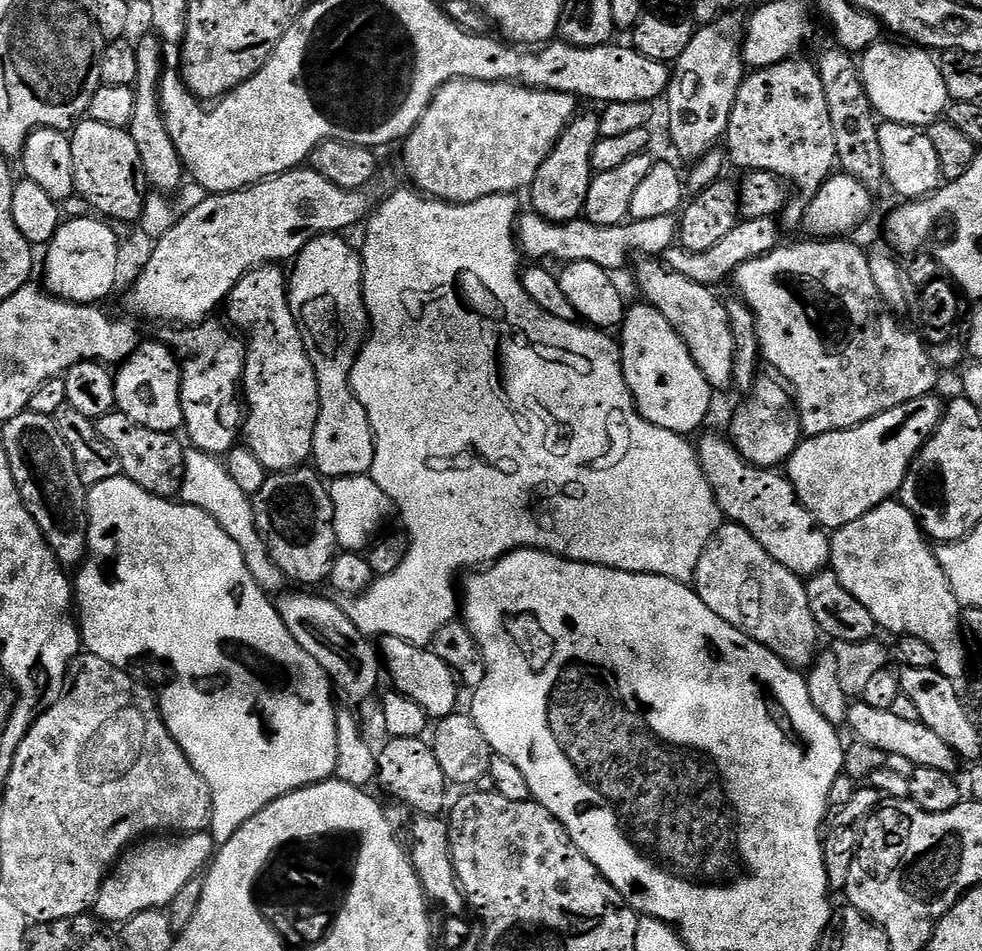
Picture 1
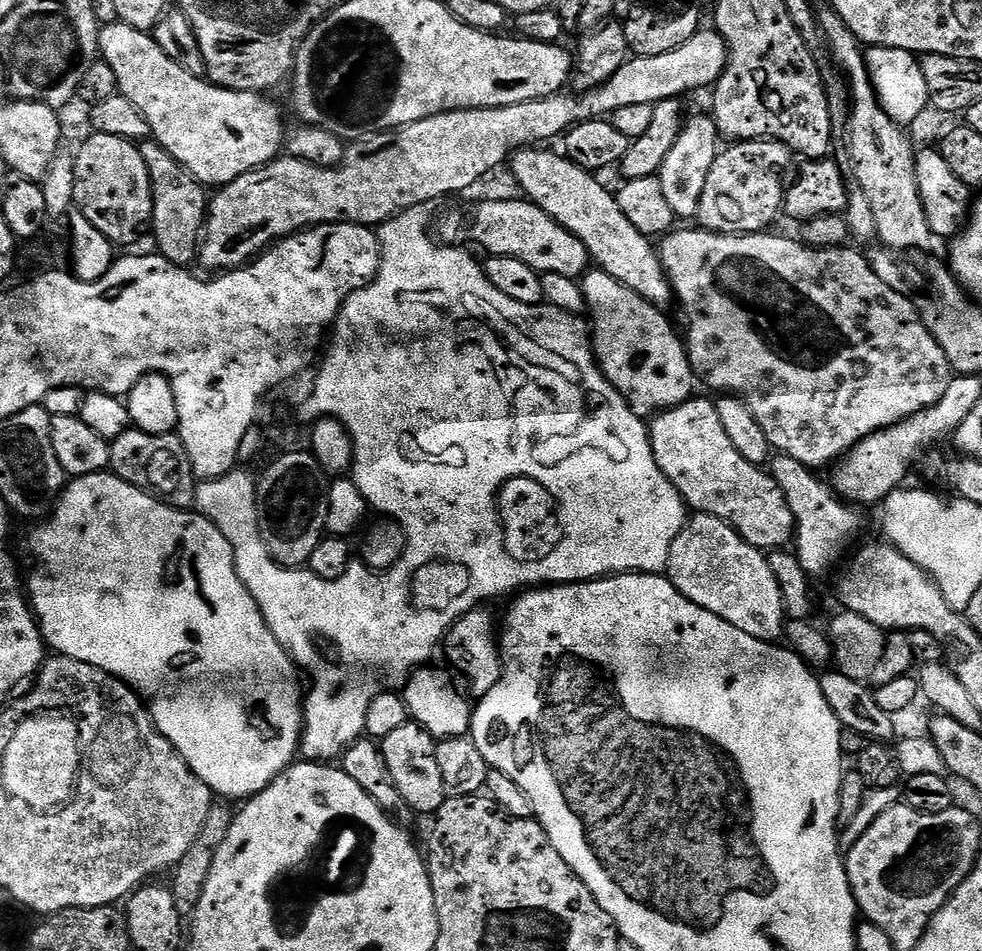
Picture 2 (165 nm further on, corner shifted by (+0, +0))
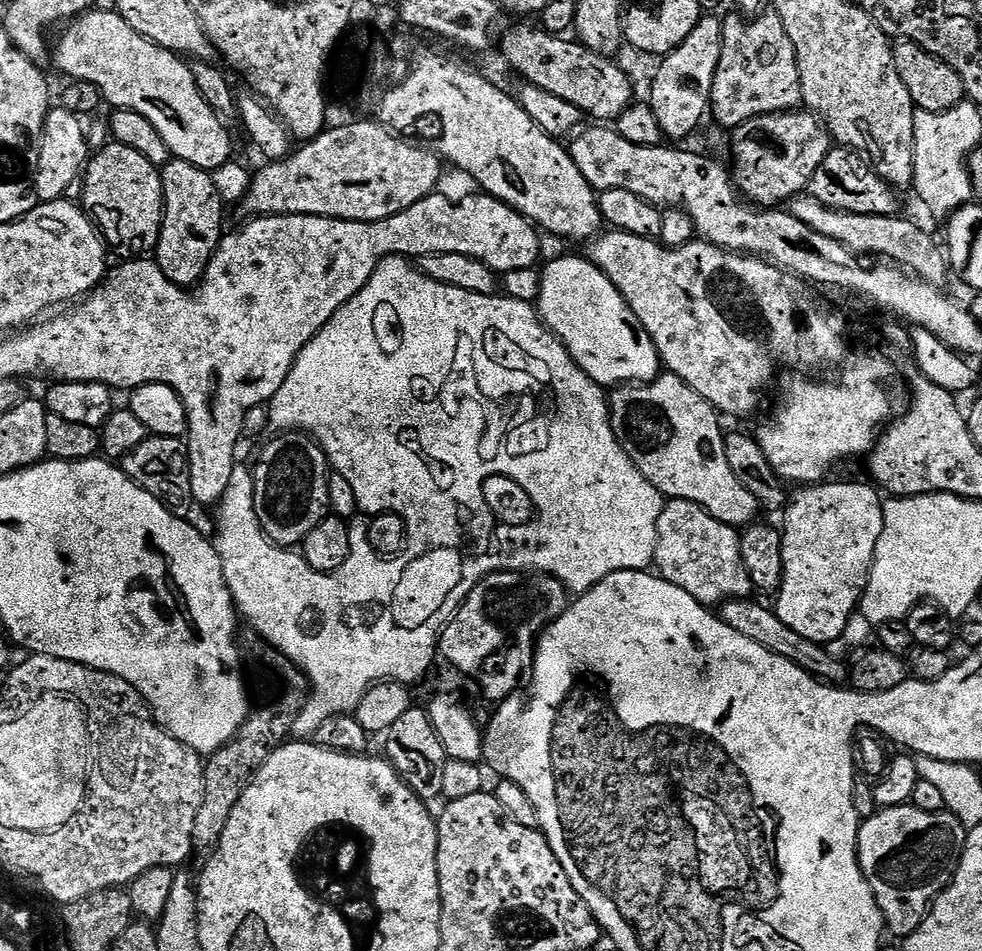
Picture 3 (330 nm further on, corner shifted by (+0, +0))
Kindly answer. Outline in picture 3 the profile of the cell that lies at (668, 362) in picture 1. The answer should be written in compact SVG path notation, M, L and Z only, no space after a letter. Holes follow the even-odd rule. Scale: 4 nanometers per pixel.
M583 255L560 256L540 272L540 317L568 347L576 365L601 386L639 386L662 372L660 352L622 294Z

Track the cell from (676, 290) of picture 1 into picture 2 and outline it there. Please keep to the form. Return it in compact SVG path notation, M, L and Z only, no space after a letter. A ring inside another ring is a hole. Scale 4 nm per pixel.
M529 146L511 157L512 176L520 183L524 191L521 193L579 238L586 246L591 263L599 271L610 274L610 278L622 282L622 286L634 290L634 294L657 308L667 309L667 304L673 303L674 293L660 264L657 245L622 214L622 206L618 206L615 195L611 191L608 193L593 173L580 168L559 151L544 150L540 146Z

